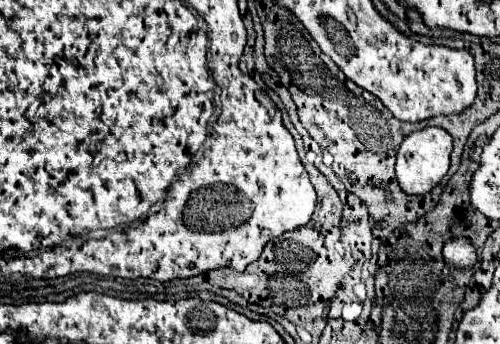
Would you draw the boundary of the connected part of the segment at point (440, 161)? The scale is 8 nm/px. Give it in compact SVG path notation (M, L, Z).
M426 127L422 131L410 133L396 155L396 175L400 187L408 195L424 195L430 193L440 179L448 173L450 167L450 153L452 153L452 137L442 127Z

